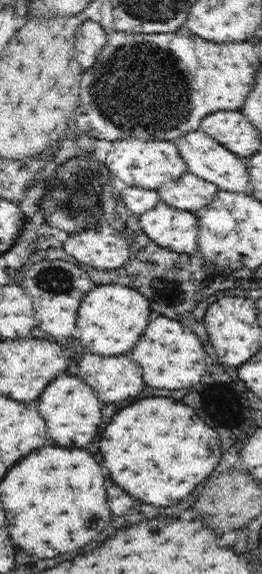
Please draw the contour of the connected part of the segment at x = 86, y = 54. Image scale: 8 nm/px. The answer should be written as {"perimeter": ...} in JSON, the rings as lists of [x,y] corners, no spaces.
{"perimeter":[[[86,19],[81,24],[81,32],[77,32],[75,54],[83,70],[89,70],[99,60],[107,42],[107,36],[108,32],[98,22]]]}

